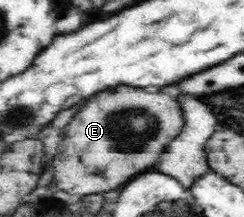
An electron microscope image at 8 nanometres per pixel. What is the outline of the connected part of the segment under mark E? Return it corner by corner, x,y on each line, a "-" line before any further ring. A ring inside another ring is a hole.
113,87
109,91
101,91
89,103
85,103
65,127
61,149
51,165
55,175
53,184
59,190
81,196
119,190
121,183
127,183
133,175
139,175
147,167
159,163
157,153
165,149
169,141
173,141
173,135
179,135
181,123
181,109
167,93
145,91
137,87

